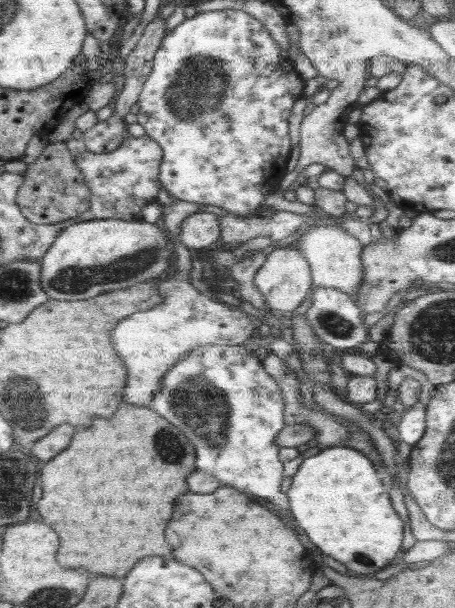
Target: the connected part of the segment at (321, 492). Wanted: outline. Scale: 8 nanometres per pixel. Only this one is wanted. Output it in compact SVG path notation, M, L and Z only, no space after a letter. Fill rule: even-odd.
M326 447L302 460L285 494L289 513L306 531L309 540L358 576L372 576L395 563L404 535L404 522L393 509L375 466L354 448Z

